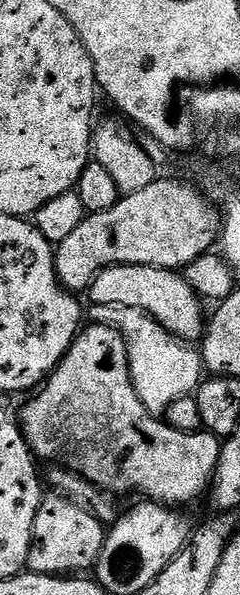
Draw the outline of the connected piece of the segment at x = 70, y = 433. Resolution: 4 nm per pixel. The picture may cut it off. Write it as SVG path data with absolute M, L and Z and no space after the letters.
M96 323L97 325L86 324L78 333L77 338L71 343L71 347L67 351L67 355L60 363L54 373L49 374L49 380L40 386L39 392L27 402L21 409L21 417L19 413L19 428L29 445L29 451L34 458L40 459L42 462L53 461L58 466L71 469L78 473L83 479L87 479L98 489L102 491L114 491L125 493L128 489L138 489L142 493L142 498L148 499L150 502L164 505L166 507L181 507L177 505L189 505L192 501L197 501L201 496L210 492L213 483L213 472L217 470L219 463L219 455L223 444L222 438L216 437L215 434L208 431L198 431L196 433L184 433L175 427L171 427L168 421L162 419L158 414L147 411L147 407L143 407L143 399L139 399L139 395L133 386L131 379L131 371L129 370L129 356L127 355L127 347L125 339L117 332L116 329L110 328L104 323Z

